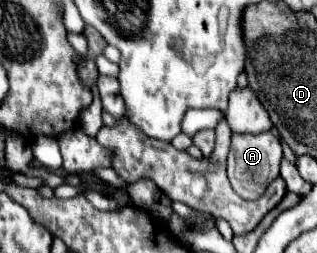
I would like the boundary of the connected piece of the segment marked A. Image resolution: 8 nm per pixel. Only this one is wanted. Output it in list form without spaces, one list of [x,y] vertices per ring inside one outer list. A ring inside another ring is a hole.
[[[273,131],[259,133],[259,135],[251,135],[251,133],[233,133],[233,135],[239,135],[239,137],[235,141],[231,139],[231,151],[229,151],[229,163],[227,163],[229,181],[231,181],[231,187],[243,199],[255,201],[265,193],[269,181],[277,179],[279,175],[279,163],[283,159],[281,141]]]

